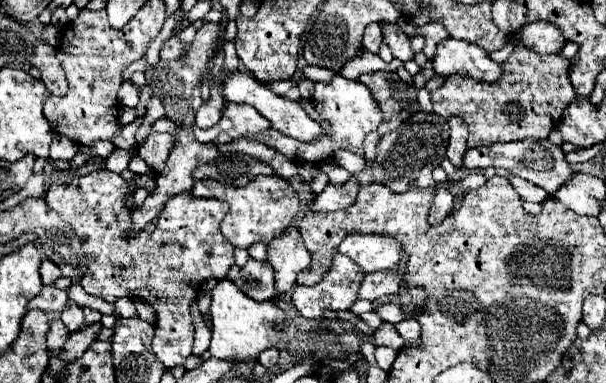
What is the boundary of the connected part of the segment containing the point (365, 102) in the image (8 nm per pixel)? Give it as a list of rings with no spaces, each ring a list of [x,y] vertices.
[[[335,74],[331,78],[331,82],[315,84],[315,92],[313,92],[311,102],[313,102],[315,110],[329,122],[329,130],[319,140],[311,140],[311,144],[301,142],[301,140],[291,140],[289,136],[283,136],[281,132],[275,132],[273,128],[267,128],[267,132],[263,132],[263,136],[249,136],[249,140],[255,140],[255,142],[261,142],[261,144],[267,144],[267,146],[275,148],[277,152],[285,154],[295,164],[325,162],[325,160],[333,158],[335,150],[339,150],[339,148],[363,156],[365,134],[371,132],[371,130],[377,130],[377,126],[381,122],[381,110],[375,102],[373,94],[367,88],[363,88],[361,82],[347,80],[341,74]]]

